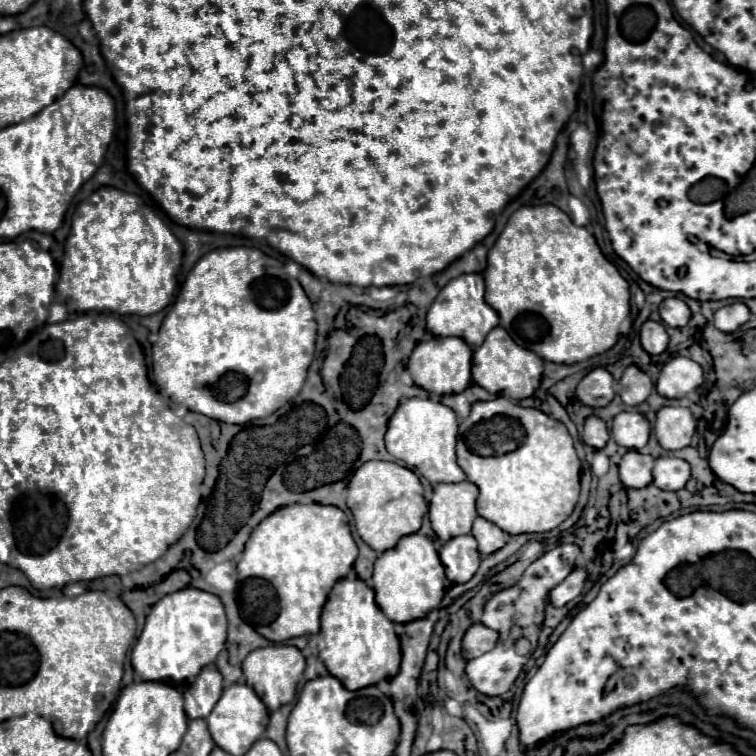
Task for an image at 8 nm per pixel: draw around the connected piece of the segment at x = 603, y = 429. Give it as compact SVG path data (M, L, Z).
M591 415L591 417L585 421L583 441L585 441L587 445L595 447L595 449L603 449L603 447L605 447L605 443L607 443L607 439L609 439L607 425L605 425L605 423L603 423L599 417Z

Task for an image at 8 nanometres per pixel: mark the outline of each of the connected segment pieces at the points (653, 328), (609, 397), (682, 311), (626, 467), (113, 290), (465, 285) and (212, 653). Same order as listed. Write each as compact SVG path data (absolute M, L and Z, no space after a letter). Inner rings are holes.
M645 321L641 327L641 345L649 355L661 355L667 349L669 335L657 321Z
M597 367L577 385L577 399L587 407L605 407L613 401L613 377L607 369Z
M669 297L659 305L659 313L661 319L669 325L669 327L685 327L691 319L691 309L687 307L687 303L679 297Z
M627 451L619 463L619 475L621 483L625 487L647 487L653 481L651 469L653 469L655 459L651 455L641 455L637 451Z
M101 187L89 199L85 199L73 215L71 233L64 243L55 294L63 299L69 313L102 311L121 315L153 315L174 302L176 297L173 297L173 293L184 283L186 273L180 272L183 255L181 242L166 222L143 203L141 197L115 187Z
M479 273L459 275L451 279L441 289L441 293L427 311L427 331L435 337L453 335L467 341L471 347L479 347L485 341L487 333L499 325L499 315L485 303L483 293L485 293L485 281Z
M185 587L159 599L131 651L135 673L143 681L161 681L173 687L189 685L205 665L215 663L227 639L227 619L217 595Z

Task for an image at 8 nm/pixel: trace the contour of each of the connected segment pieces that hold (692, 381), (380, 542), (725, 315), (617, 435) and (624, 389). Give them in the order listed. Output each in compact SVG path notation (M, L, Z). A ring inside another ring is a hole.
M687 357L671 359L657 379L657 393L669 399L681 399L703 383L703 369Z
M367 461L353 473L347 487L347 507L353 513L359 537L377 553L391 549L401 537L417 533L427 513L423 485L417 475L407 467L387 461Z
M741 301L733 305L725 305L715 313L715 327L725 333L731 333L737 327L741 327L745 321L749 321L749 315L751 315L749 307Z
M623 411L623 413L615 415L611 433L613 433L613 439L617 441L617 445L627 447L627 449L641 449L647 445L651 425L641 413Z
M635 365L625 369L619 385L621 385L619 395L621 395L623 403L633 405L633 407L641 405L649 397L649 393L653 391L653 381Z

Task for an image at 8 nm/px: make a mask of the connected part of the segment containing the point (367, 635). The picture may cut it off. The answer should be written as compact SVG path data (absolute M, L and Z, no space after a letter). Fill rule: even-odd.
M341 579L335 583L321 613L321 631L317 639L319 659L329 673L351 691L377 685L399 673L401 649L393 623L375 605L373 589L361 579Z

